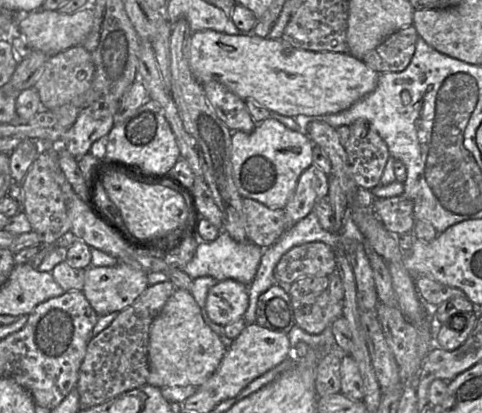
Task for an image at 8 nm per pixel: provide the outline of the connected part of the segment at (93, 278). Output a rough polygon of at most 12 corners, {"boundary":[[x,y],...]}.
{"boundary":[[119,262],[86,268],[83,294],[98,316],[121,312],[149,286]]}

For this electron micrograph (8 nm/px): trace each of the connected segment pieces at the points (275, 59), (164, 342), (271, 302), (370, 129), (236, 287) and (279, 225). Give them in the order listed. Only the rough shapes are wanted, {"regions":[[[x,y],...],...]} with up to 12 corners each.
{"regions":[[[214,30],[189,65],[272,113],[322,118],[379,73],[349,53]],[[177,289],[150,326],[147,384],[199,387],[226,350]],[[288,287],[257,301],[256,324],[287,334],[296,325]],[[364,119],[350,126],[345,145],[359,188],[380,184],[390,156],[387,144]],[[226,279],[210,288],[205,307],[224,327],[243,318],[248,287]],[[243,198],[248,240],[266,249],[286,232],[284,209]]]}

